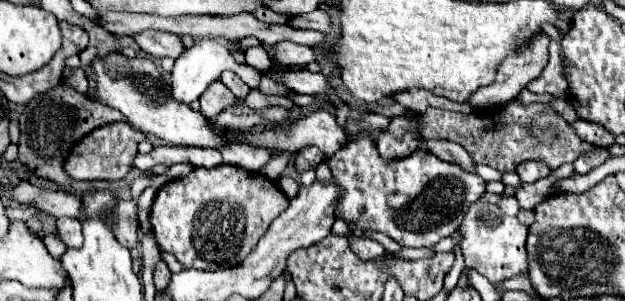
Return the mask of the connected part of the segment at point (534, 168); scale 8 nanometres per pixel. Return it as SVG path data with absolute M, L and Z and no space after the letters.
M526 161L526 163L520 163L516 167L516 173L518 177L522 179L522 183L534 183L542 177L546 177L550 173L550 169L546 167L546 163L538 163L538 161Z

